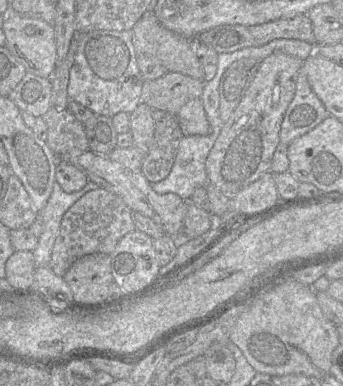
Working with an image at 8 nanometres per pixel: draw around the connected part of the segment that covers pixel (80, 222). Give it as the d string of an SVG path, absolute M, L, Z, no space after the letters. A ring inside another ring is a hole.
M101 187L88 191L63 215L49 266L57 276L63 277L70 266L84 255L110 255L118 241L134 229L132 211L118 195Z

